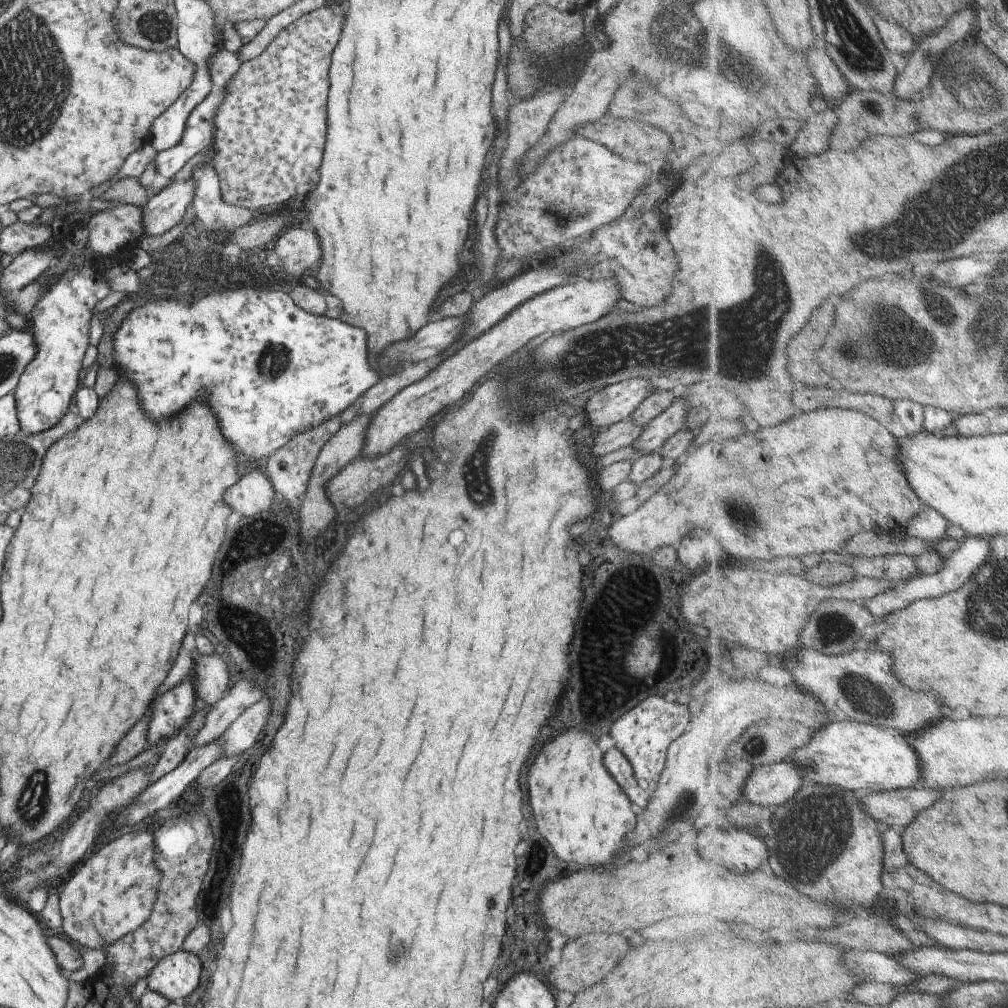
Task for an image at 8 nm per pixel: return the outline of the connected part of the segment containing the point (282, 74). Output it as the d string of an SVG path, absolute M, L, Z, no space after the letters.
M323 5L320 8L314 9L311 12L299 16L296 20L293 20L286 28L281 28L280 32L277 32L277 36L267 44L267 47L259 56L251 58L251 60L243 61L238 68L238 72L235 72L229 81L225 83L223 88L223 100L221 104L217 106L217 112L213 116L213 156L209 160L211 164L210 168L215 172L217 179L219 180L219 187L221 190L221 200L225 204L231 204L231 206L238 206L245 209L259 209L273 203L285 203L301 199L301 196L306 195L313 189L313 176L321 164L321 150L323 150L323 140L325 140L325 98L327 98L327 68L329 68L329 58L331 58L331 52L337 44L337 38L341 34L341 28L343 28L343 12L333 12L331 8Z

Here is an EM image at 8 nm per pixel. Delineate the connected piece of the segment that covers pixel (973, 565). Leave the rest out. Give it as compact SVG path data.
M969 536L960 542L960 546L951 552L951 562L947 560L943 574L920 573L918 576L900 581L893 588L865 600L863 607L876 618L886 617L890 613L897 612L897 610L910 607L913 602L927 598L941 598L949 592L960 590L961 586L968 584L969 580L981 570L981 566L985 566L991 560L991 544L989 544L987 538Z

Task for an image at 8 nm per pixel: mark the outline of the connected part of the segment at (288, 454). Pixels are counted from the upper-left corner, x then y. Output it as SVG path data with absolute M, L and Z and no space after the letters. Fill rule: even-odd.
M335 414L327 422L321 422L319 426L309 428L309 430L305 430L301 434L295 434L293 439L289 440L285 446L271 452L265 462L265 474L267 474L273 490L281 496L284 506L287 506L294 514L299 510L297 507L299 496L302 496L307 490L307 482L309 482L309 476L311 476L311 470L313 470L318 451L340 428L341 418L339 418L339 415Z

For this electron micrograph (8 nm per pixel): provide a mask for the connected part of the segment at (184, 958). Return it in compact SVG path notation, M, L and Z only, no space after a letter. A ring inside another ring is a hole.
M178 949L154 964L146 976L147 988L169 1001L181 1001L197 987L201 968L197 955Z

